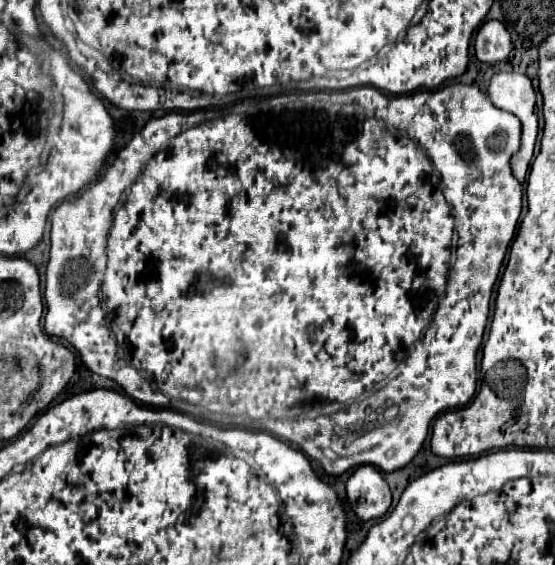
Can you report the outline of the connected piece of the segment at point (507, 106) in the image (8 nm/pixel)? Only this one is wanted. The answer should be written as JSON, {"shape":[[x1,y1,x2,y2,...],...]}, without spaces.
{"shape":[[500,72,500,74,494,74,490,84,488,84,488,96,490,100,506,110,506,112,512,112,514,116,518,116,518,120,522,122,522,140,520,140,520,150,510,158,510,168,514,172,514,178,518,182,524,184,526,180,526,172,528,172,528,166,530,166,530,160,534,156,534,142,536,142,536,134,538,134,538,114,536,114,536,92,532,88,532,82,526,74,512,74,512,72]]}

